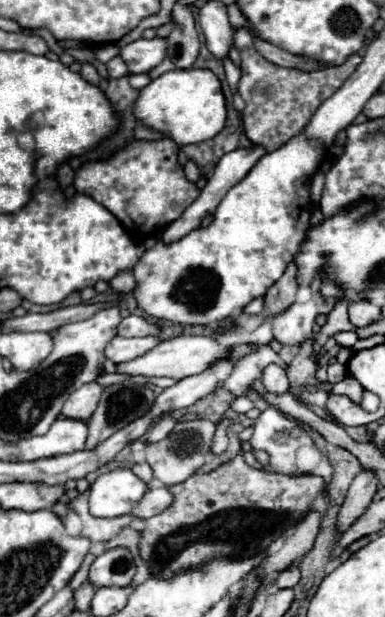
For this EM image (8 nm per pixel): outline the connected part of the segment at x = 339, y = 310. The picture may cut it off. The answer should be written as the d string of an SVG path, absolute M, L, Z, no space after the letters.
M352 290L350 292L346 292L338 302L336 302L336 306L334 306L334 310L328 314L328 322L326 322L326 326L316 334L316 338L314 338L314 348L318 350L324 342L326 342L326 338L330 338L330 336L334 336L334 334L338 334L338 332L342 332L342 330L352 330L352 332L356 332L356 326L350 322L350 318L348 318L348 300L352 300L354 298L354 294L352 294Z

